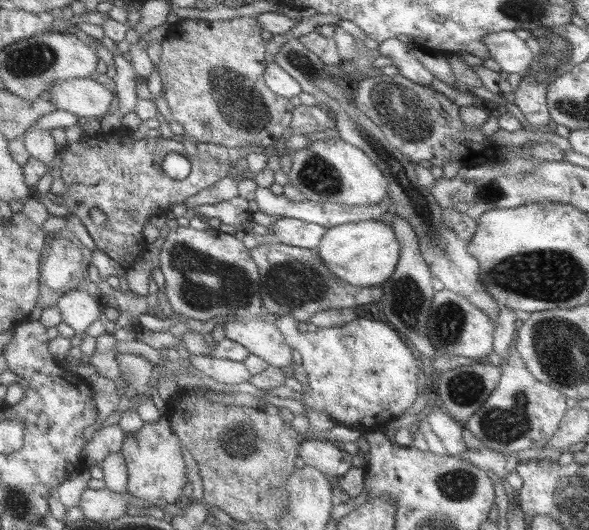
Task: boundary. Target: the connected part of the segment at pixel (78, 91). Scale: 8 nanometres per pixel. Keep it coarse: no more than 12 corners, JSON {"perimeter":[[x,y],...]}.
{"perimeter":[[79,77],[44,94],[82,121],[105,119],[111,83]]}

